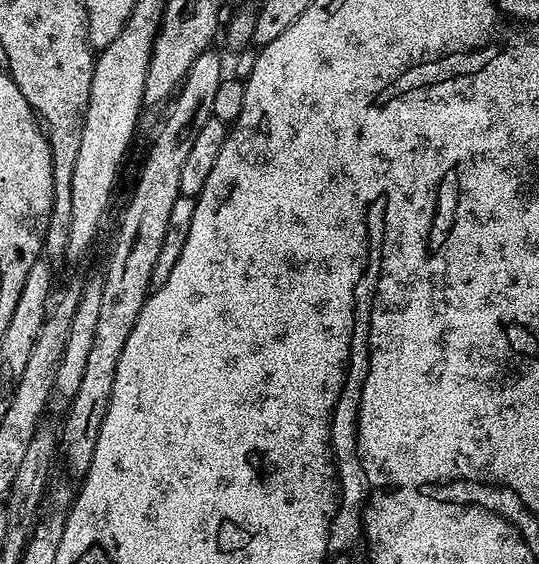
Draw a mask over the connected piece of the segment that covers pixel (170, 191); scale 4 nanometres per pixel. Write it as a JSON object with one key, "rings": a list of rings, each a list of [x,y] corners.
{"rings":[[[216,50],[203,52],[190,66],[167,109],[168,117],[165,118],[156,141],[148,148],[148,157],[140,168],[136,189],[120,216],[116,245],[108,258],[108,269],[103,269],[102,272],[104,285],[98,327],[94,330],[94,346],[90,346],[90,355],[86,358],[82,386],[78,386],[78,394],[74,394],[67,405],[64,429],[61,427],[58,432],[62,464],[64,460],[65,466],[76,478],[83,478],[87,474],[90,458],[94,458],[94,446],[98,446],[98,430],[102,430],[102,418],[106,418],[110,394],[114,390],[114,370],[118,370],[122,346],[126,346],[126,338],[130,338],[130,330],[134,330],[134,322],[138,322],[138,314],[148,301],[154,266],[158,262],[158,253],[162,251],[162,238],[166,238],[166,222],[170,222],[170,209],[181,195],[178,177],[182,165],[186,163],[186,154],[190,154],[194,147],[198,130],[202,130],[202,126],[213,116],[214,94],[218,91],[221,79],[220,56]]]}

